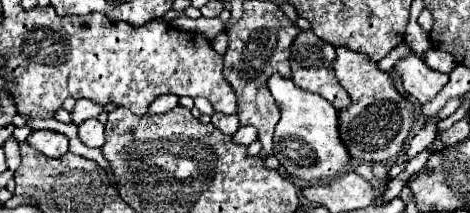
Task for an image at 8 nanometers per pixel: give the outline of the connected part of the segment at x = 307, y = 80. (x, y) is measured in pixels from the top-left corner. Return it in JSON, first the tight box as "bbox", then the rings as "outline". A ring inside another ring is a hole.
{"bbox":[290,32,350,110],"outline":[[[300,32],[292,44],[292,54],[290,54],[292,80],[298,88],[320,94],[322,98],[332,102],[336,110],[344,110],[350,106],[350,96],[334,76],[334,68],[332,68],[334,60],[336,60],[336,46],[318,40],[318,36],[314,36],[312,32]]]}

